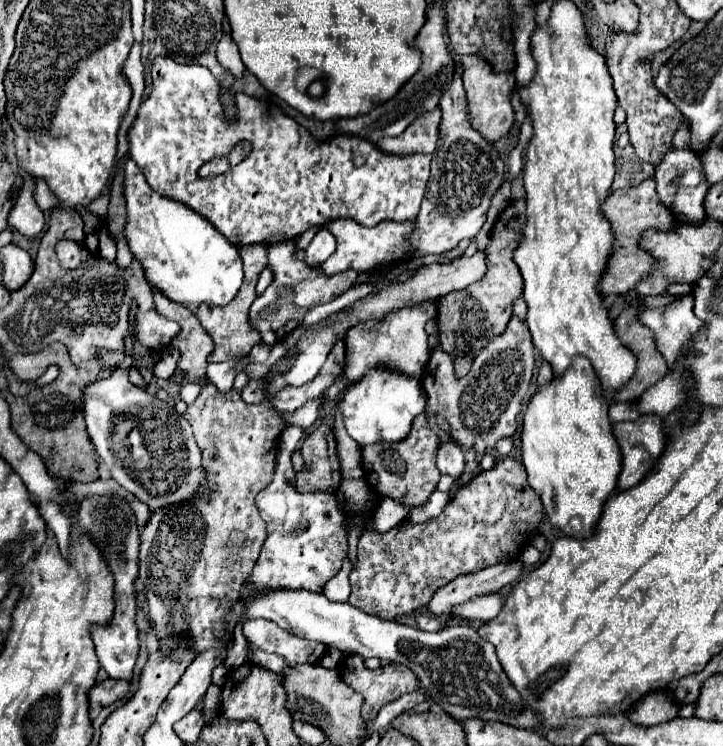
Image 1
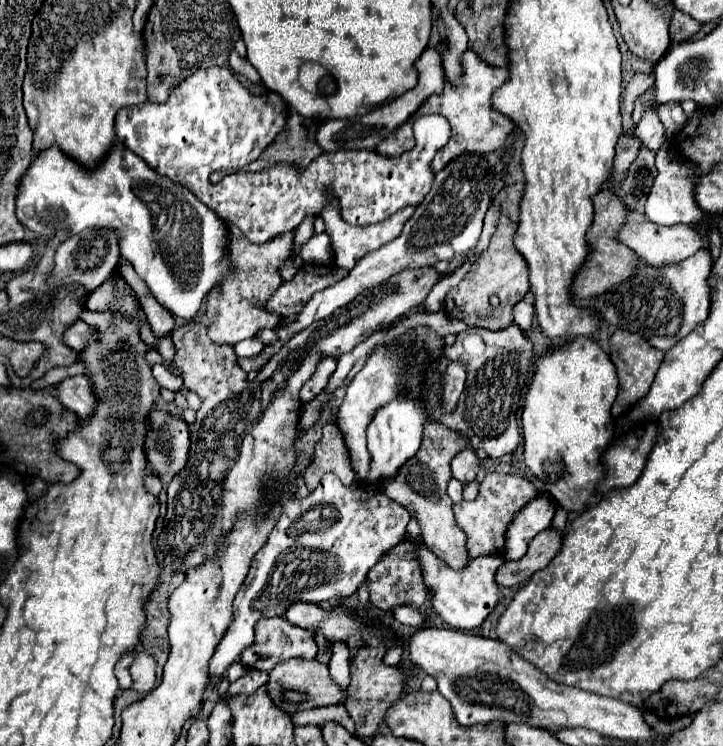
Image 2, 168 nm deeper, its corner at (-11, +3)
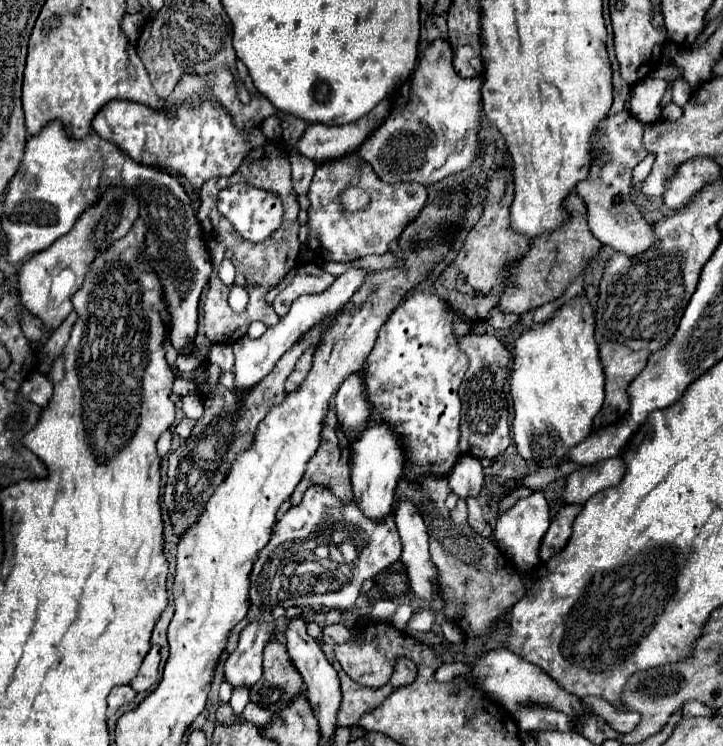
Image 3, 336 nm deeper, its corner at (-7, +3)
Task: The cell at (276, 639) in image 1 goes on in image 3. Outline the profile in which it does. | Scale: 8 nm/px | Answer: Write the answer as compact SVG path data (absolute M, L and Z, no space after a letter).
M252 622L240 632L238 646L224 664L226 682L232 684L232 688L252 686L260 680L264 644L268 644L272 636L274 626L266 622Z

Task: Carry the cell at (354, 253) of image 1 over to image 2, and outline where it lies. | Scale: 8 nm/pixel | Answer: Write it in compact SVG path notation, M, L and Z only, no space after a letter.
M328 204L328 208L324 208L324 212L322 212L320 216L324 218L324 222L326 222L326 232L328 232L330 238L332 238L332 248L334 248L334 262L336 262L336 266L338 266L338 268L344 268L344 270L350 270L364 254L368 254L368 252L372 252L372 250L378 250L382 244L386 244L386 242L398 238L400 232L402 232L402 226L408 222L408 218L412 218L412 214L414 214L414 208L408 206L408 208L396 212L394 216L390 216L388 220L384 220L384 222L380 222L380 224L372 224L372 226L364 226L364 228L362 228L362 226L352 226L352 224L348 224L348 222L342 218L342 214L338 212L338 204Z

